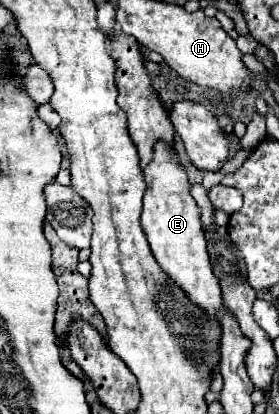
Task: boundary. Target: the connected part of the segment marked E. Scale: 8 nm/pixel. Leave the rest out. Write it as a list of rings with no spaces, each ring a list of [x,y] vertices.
[[[156,144],[154,146],[154,160],[148,164],[148,176],[146,176],[146,184],[148,184],[148,192],[144,196],[144,212],[142,212],[142,226],[148,238],[148,244],[154,252],[156,262],[162,266],[162,270],[174,280],[176,286],[180,286],[180,290],[184,290],[184,294],[188,294],[188,300],[196,306],[202,306],[202,310],[208,316],[218,316],[220,308],[222,308],[222,290],[220,290],[220,280],[214,276],[212,272],[212,264],[210,264],[210,256],[208,256],[208,248],[206,248],[206,238],[204,238],[204,230],[200,224],[200,208],[196,206],[194,198],[190,196],[190,184],[186,178],[184,168],[180,166],[176,152],[170,150],[166,144]]]

